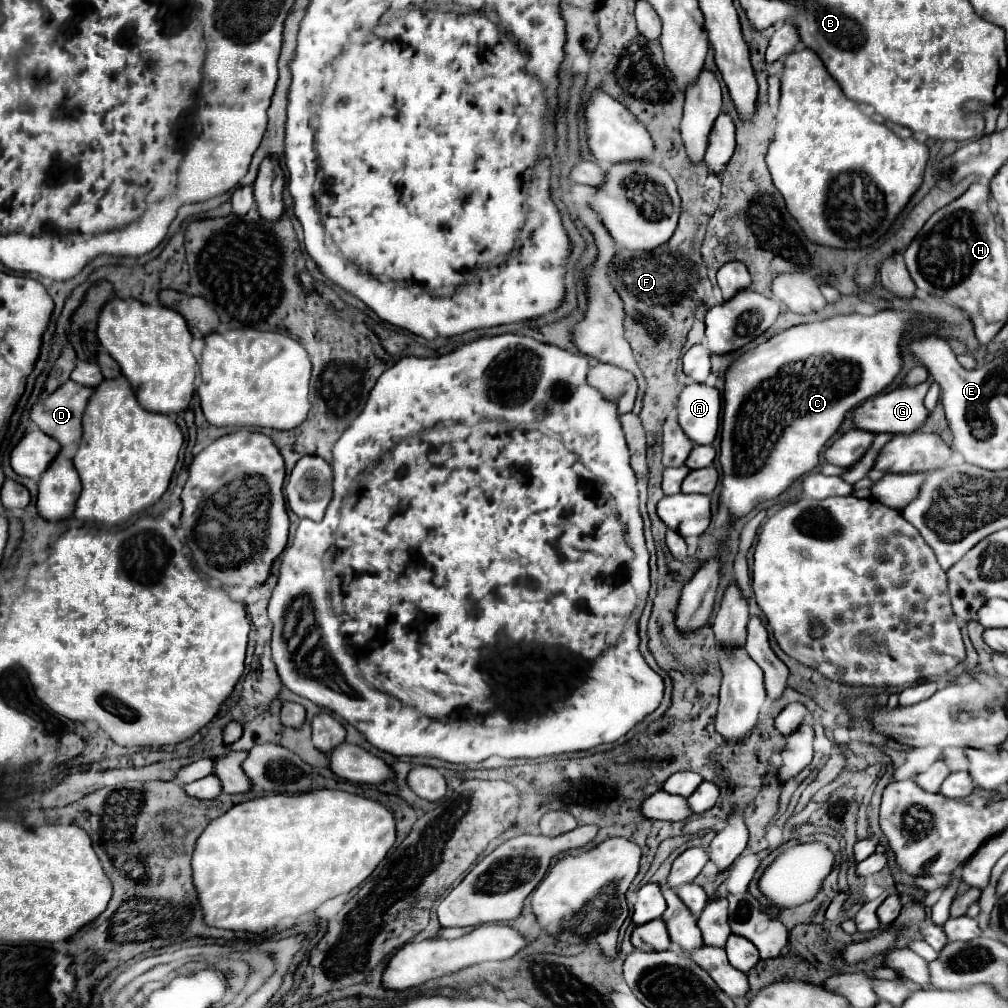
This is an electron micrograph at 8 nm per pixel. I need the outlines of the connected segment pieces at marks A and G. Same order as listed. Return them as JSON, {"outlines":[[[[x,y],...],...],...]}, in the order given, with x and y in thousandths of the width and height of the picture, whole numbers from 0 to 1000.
{"outlines":[[[[683,381],[673,393],[673,417],[688,440],[706,440],[714,421],[714,389],[700,381]]],[[[915,379],[909,383],[893,383],[885,389],[871,391],[847,407],[847,411],[845,411],[847,423],[851,427],[861,427],[867,431],[873,431],[873,427],[887,429],[887,431],[905,431],[905,429],[913,427],[921,417],[921,407],[917,403],[919,389],[921,389],[921,379]]]]}

